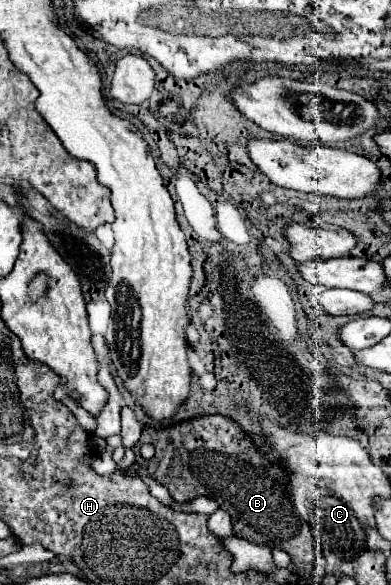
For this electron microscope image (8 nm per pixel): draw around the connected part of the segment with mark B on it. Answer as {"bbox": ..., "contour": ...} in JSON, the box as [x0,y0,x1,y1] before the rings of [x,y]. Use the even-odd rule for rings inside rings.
{"bbox":[132,415,318,563],"contour":[[[204,415],[162,429],[146,425],[132,451],[140,465],[136,475],[150,475],[166,485],[174,501],[188,503],[198,495],[210,497],[232,517],[234,535],[270,549],[282,549],[292,557],[292,563],[310,563],[318,559],[310,525],[298,519],[290,501],[286,471],[258,453],[242,433],[242,427],[234,421],[222,415]],[[146,443],[156,451],[152,459],[140,455],[140,447]]]}

